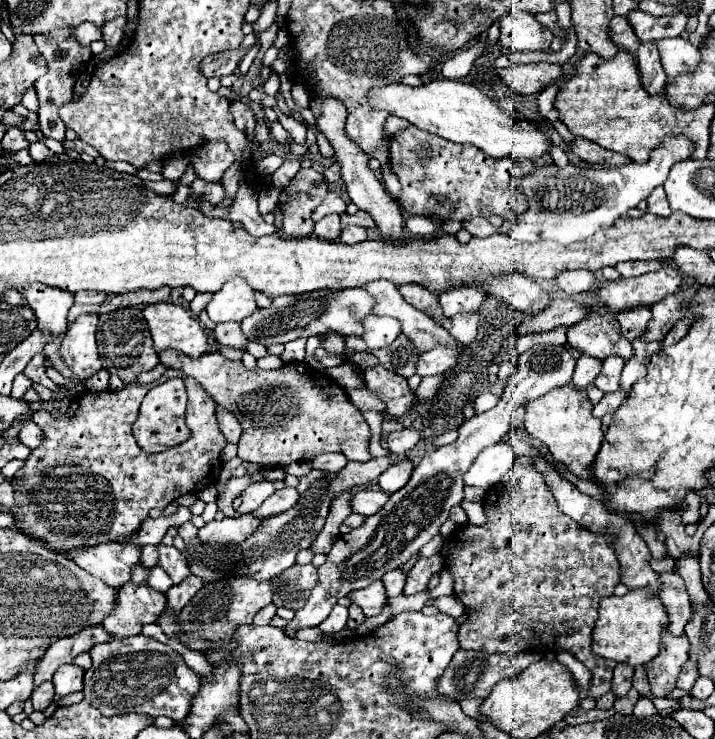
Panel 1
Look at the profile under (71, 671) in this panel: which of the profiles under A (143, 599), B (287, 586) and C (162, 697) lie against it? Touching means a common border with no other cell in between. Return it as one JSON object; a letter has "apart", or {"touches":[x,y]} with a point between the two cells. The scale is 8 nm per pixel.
{"A":"apart","B":"apart","C":{"touches":[82,680]}}

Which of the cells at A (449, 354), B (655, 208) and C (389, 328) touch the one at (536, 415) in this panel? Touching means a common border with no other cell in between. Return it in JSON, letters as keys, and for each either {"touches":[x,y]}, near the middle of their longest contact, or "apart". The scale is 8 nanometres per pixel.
{"A":"apart","B":"apart","C":"apart"}

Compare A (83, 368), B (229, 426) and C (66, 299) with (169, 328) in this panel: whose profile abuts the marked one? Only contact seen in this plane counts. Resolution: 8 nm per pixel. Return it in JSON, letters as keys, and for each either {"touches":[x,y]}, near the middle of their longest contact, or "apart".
{"A":"apart","B":"apart","C":"apart"}

